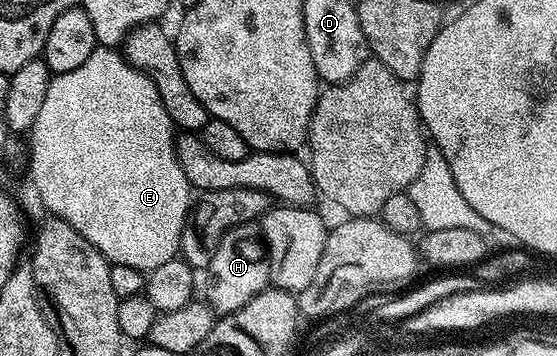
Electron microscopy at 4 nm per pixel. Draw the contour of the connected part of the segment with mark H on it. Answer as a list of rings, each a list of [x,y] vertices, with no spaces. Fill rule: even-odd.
[[[259,224],[236,225],[218,243],[212,252],[212,261],[206,268],[208,274],[208,294],[206,300],[217,314],[233,313],[238,307],[246,307],[254,295],[269,288],[270,267],[266,260],[266,249],[262,244],[262,229]]]

